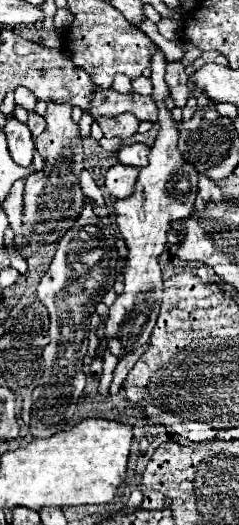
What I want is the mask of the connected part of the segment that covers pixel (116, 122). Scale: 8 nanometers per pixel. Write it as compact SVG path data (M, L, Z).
M122 113L112 119L106 119L106 117L98 119L98 125L104 131L104 137L118 137L118 139L132 137L138 131L138 123L140 121L130 113Z

